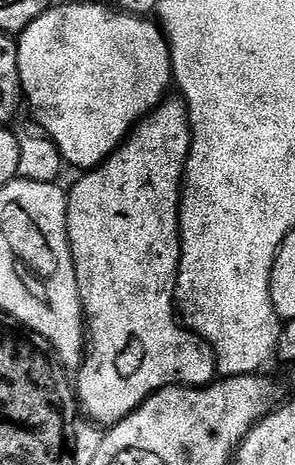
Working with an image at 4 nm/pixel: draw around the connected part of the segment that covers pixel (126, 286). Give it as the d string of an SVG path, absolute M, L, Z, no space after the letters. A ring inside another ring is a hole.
M165 99L152 112L149 112L135 128L128 134L128 139L96 168L85 171L84 176L68 192L68 241L72 247L74 258L74 270L78 274L78 288L84 306L86 317L86 351L84 361L80 364L74 376L74 392L78 397L79 407L96 424L111 426L119 420L124 420L140 405L146 403L148 397L163 388L174 388L177 386L191 386L202 388L205 384L213 383L218 373L215 363L208 364L180 364L180 328L181 321L178 319L178 305L176 303L176 279L180 269L180 198L184 182L184 167L190 154L192 145L192 127L188 121L188 106L183 99Z

